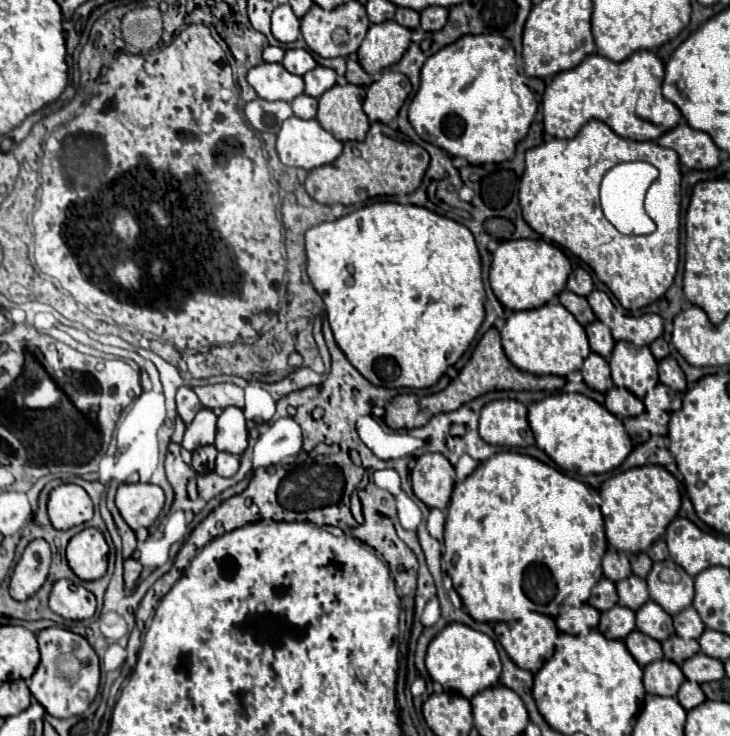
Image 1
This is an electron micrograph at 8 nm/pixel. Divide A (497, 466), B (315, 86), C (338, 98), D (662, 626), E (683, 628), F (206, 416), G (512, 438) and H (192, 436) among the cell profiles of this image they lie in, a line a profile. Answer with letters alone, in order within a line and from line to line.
A
B
C
D
E
F H
G

